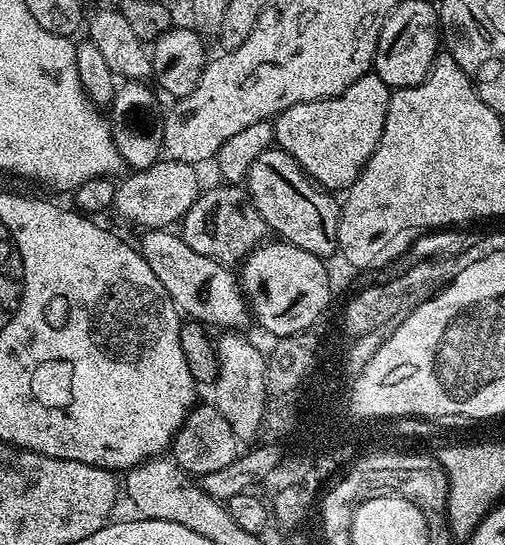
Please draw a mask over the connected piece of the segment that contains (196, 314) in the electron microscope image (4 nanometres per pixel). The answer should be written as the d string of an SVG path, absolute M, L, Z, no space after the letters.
M153 228L142 233L137 241L139 252L149 262L149 270L157 274L157 282L165 286L175 307L184 317L198 320L204 326L216 324L219 330L243 330L249 320L249 305L243 295L241 280L226 264L219 264L197 250L189 250L178 231Z

